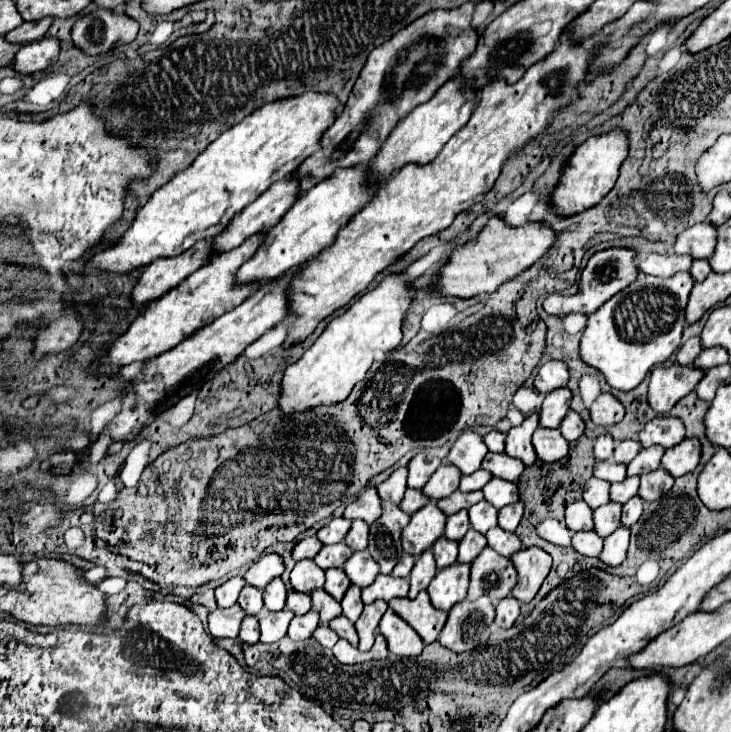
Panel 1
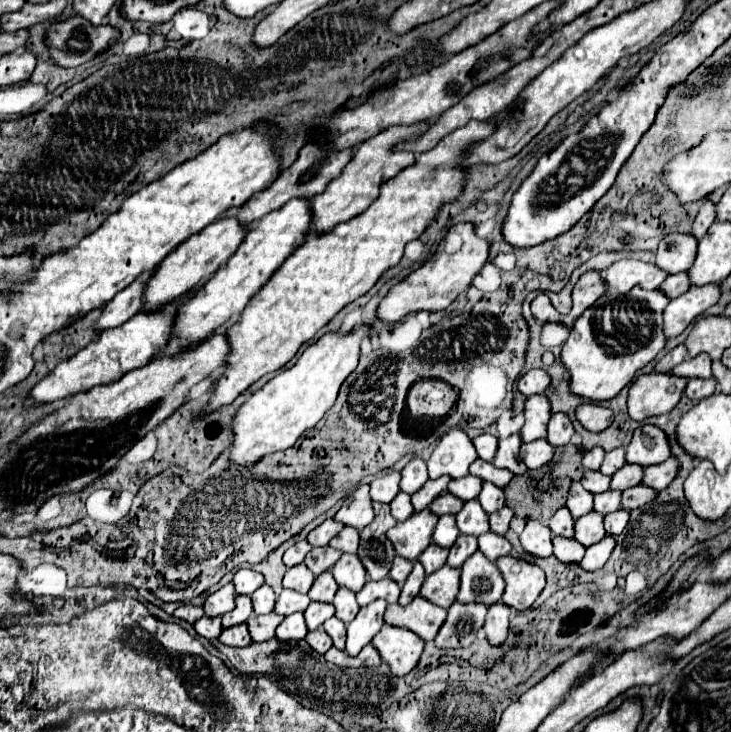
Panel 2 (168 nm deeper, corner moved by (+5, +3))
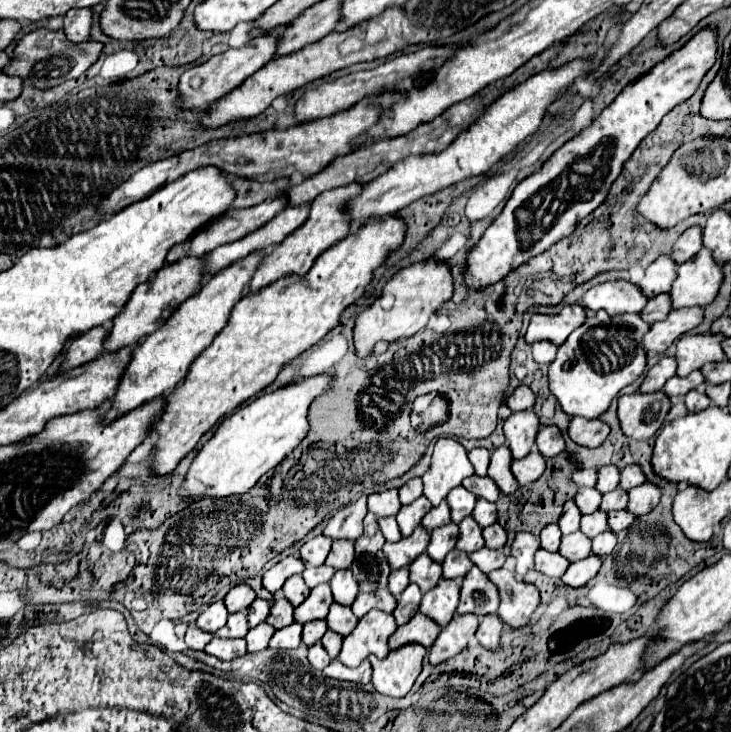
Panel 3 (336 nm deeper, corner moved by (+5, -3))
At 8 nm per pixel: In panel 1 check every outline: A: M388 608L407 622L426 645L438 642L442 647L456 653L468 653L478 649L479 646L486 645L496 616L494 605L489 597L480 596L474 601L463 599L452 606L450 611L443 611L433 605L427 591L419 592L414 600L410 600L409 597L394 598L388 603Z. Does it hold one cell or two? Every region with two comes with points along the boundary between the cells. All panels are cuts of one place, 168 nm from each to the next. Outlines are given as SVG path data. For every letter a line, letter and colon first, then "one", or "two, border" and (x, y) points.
A: two, border (448, 611), (446, 622), (436, 638), (437, 641)

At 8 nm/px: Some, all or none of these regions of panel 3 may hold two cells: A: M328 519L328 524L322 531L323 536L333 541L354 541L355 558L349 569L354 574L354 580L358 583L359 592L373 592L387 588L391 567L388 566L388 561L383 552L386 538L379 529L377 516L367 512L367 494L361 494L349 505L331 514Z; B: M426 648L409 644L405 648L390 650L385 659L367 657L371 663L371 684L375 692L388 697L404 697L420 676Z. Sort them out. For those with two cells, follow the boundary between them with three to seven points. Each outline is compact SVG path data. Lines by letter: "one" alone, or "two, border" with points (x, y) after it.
A: two, border (367, 512), (362, 522), (362, 532), (354, 541)
B: one

